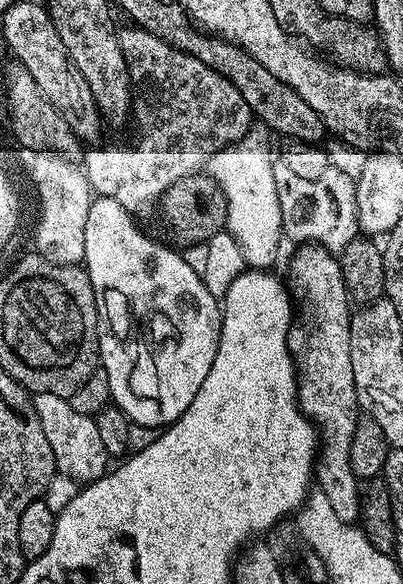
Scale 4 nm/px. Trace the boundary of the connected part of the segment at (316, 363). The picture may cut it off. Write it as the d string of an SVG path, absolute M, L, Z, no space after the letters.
M313 243L301 244L295 251L297 251L297 253L293 255L292 262L288 265L288 277L286 276L286 281L290 286L290 292L293 298L299 302L299 316L300 313L304 316L304 329L297 328L288 338L288 347L292 350L292 360L296 363L296 397L300 400L300 409L306 414L308 420L315 425L318 434L318 460L314 470L314 481L318 486L318 491L322 495L326 495L326 499L330 502L330 507L337 513L338 519L341 519L342 522L353 524L357 522L360 517L362 485L354 475L354 467L350 467L350 443L354 439L354 427L358 420L358 395L354 387L354 363L350 363L350 323L352 322L352 318L350 316L350 308L348 309L348 305L350 306L348 288L342 279L342 271L340 270L337 254L332 253L328 249L324 249L321 245Z

